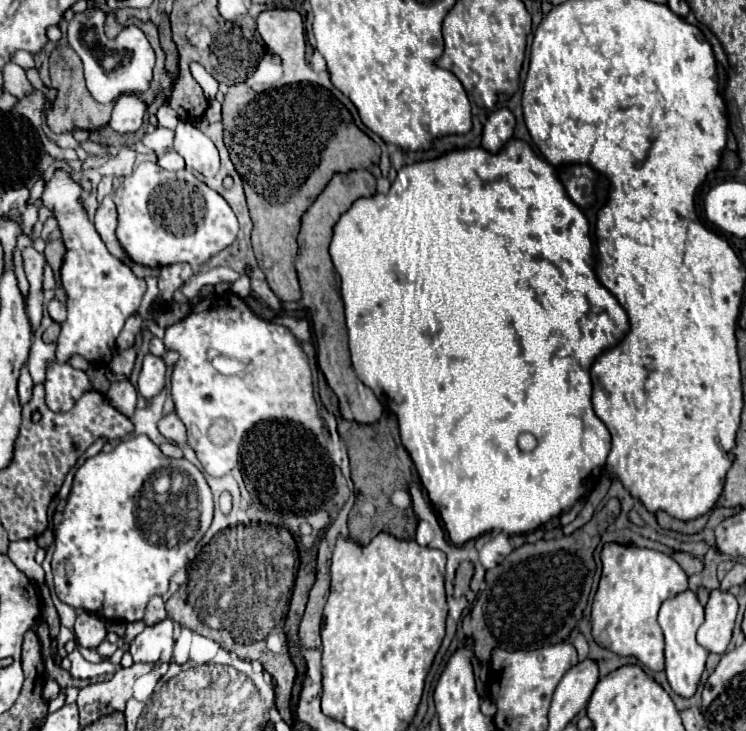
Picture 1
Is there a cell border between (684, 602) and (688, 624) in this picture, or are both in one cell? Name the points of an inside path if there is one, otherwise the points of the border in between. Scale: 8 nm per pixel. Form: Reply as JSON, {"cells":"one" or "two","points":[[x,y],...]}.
{"cells":"one","points":[[683,613]]}

